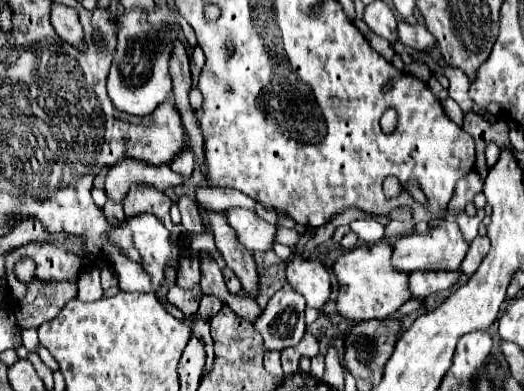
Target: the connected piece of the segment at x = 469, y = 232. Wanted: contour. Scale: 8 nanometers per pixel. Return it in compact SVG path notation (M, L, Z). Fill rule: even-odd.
M459 214L457 216L457 224L461 228L461 234L463 234L465 242L471 242L477 236L477 228L479 228L481 220L483 220L483 214L477 214L475 218L471 218L467 214Z

